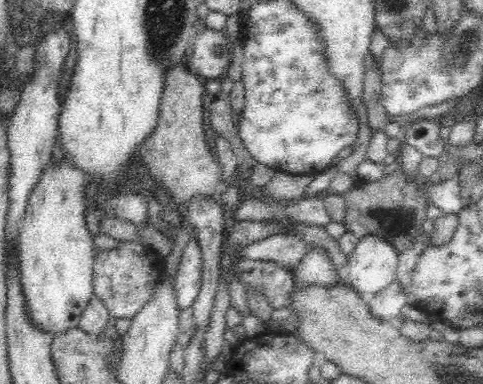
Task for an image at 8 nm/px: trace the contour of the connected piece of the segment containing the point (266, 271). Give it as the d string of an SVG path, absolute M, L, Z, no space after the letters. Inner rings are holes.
M246 256L235 265L238 280L247 288L263 292L273 309L289 306L295 285L294 274L271 260L253 260Z

